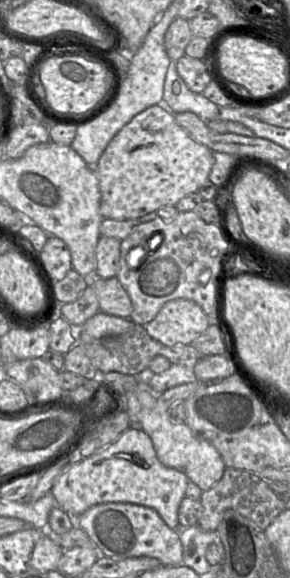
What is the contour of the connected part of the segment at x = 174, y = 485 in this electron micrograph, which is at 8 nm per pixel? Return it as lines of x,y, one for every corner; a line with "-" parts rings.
133,426
100,452
66,470
54,482
51,493
57,506
74,517
99,504
131,503
155,509
168,527
179,531
178,509
189,482
185,473
164,466
149,435

